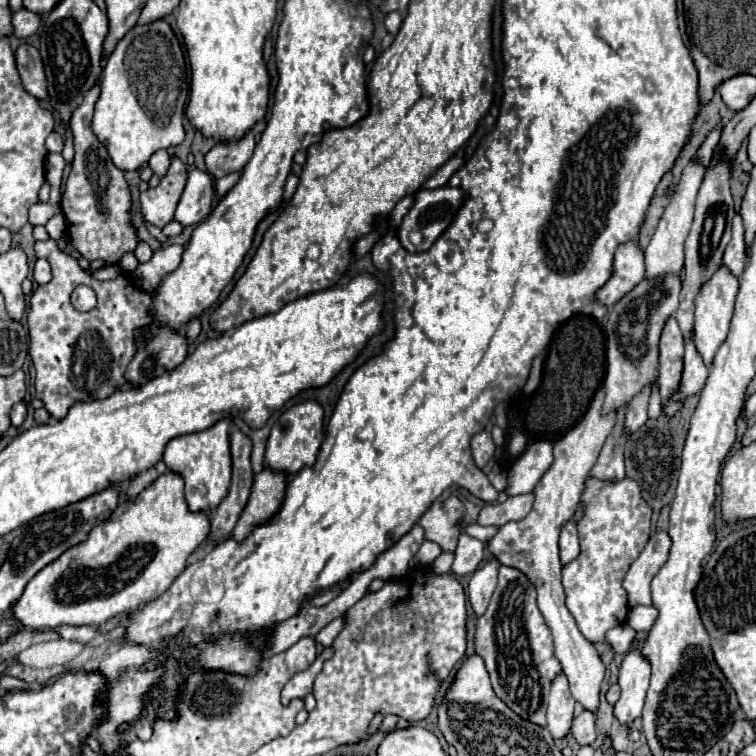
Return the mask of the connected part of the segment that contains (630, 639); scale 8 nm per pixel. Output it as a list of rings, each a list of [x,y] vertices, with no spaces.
[[[620,624],[606,634],[606,642],[614,648],[616,654],[626,654],[636,638],[636,630],[632,630],[628,624]]]

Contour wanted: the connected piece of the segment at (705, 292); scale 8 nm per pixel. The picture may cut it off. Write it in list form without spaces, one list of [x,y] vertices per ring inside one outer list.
[[[720,264],[718,272],[714,272],[714,276],[710,280],[706,280],[706,284],[702,284],[702,292],[698,292],[698,300],[694,300],[694,304],[696,304],[694,342],[696,342],[696,348],[698,348],[700,356],[704,358],[704,362],[708,366],[712,364],[714,354],[720,348],[720,344],[726,340],[726,334],[728,334],[728,328],[730,328],[732,310],[734,310],[736,292],[738,292],[738,278],[724,264]]]

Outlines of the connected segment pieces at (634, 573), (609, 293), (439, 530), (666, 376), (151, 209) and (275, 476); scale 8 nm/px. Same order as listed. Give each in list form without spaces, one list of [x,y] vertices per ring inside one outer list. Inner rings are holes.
[[[656,532],[646,548],[640,552],[640,556],[630,566],[626,578],[624,578],[624,590],[628,592],[628,604],[630,608],[636,604],[650,606],[650,582],[656,576],[656,572],[662,568],[662,564],[668,560],[670,552],[670,536],[668,532]]]
[[[638,238],[620,244],[614,252],[614,272],[612,278],[598,288],[594,300],[606,308],[614,306],[622,296],[626,296],[638,282],[646,276],[644,250],[638,244]]]
[[[446,496],[436,500],[428,512],[420,518],[420,526],[426,530],[426,540],[440,544],[444,552],[454,552],[460,536],[460,520],[466,508],[456,496]]]
[[[670,318],[662,330],[660,338],[660,366],[658,366],[658,388],[662,402],[678,390],[682,378],[682,356],[684,356],[684,336],[678,322]]]
[[[172,158],[170,168],[166,176],[160,180],[160,184],[142,192],[142,216],[148,224],[162,228],[174,218],[174,210],[182,196],[186,178],[188,170],[184,162],[180,158]]]
[[[264,468],[260,474],[254,476],[250,500],[244,512],[240,514],[240,520],[232,532],[236,540],[244,540],[252,532],[254,526],[266,522],[280,510],[282,500],[284,500],[286,482],[288,482],[288,474],[272,472],[268,468]]]

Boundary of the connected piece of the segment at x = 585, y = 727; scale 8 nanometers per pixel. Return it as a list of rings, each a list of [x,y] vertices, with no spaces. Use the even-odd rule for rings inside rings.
[[[582,712],[580,716],[574,718],[572,722],[572,728],[570,728],[570,734],[576,738],[576,742],[580,746],[584,744],[592,744],[598,736],[598,730],[596,730],[596,716],[592,712]]]

